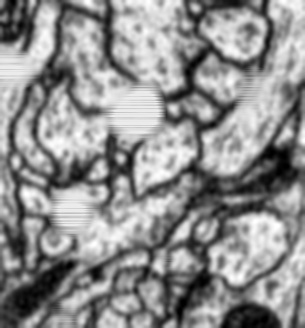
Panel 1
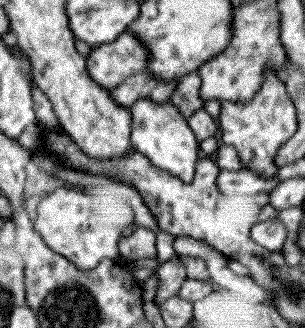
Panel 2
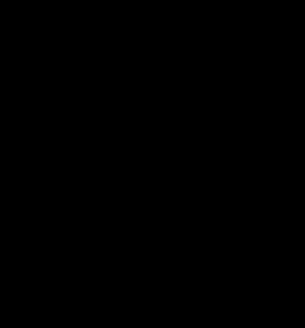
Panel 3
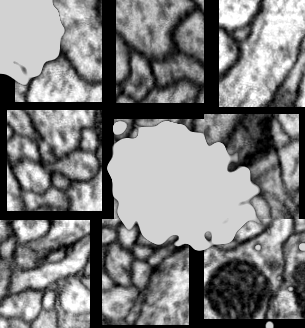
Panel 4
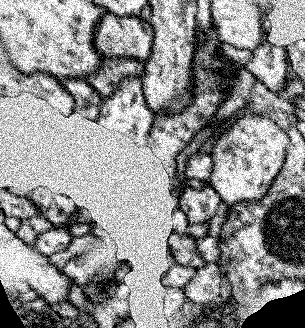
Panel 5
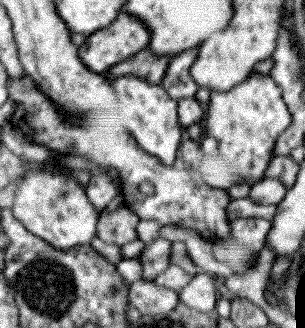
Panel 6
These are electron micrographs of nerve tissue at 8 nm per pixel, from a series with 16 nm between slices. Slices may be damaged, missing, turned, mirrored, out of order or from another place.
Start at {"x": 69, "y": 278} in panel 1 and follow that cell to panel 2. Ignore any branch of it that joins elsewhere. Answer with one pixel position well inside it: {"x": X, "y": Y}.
{"x": 199, "y": 210}

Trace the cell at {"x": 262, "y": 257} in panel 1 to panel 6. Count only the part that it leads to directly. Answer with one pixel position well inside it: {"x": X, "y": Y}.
{"x": 54, "y": 210}

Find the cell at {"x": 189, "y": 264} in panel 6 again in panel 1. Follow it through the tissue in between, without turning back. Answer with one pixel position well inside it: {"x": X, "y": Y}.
{"x": 126, "y": 280}

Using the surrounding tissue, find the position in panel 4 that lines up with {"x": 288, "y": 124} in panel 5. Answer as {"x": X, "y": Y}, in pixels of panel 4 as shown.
{"x": 281, "y": 217}

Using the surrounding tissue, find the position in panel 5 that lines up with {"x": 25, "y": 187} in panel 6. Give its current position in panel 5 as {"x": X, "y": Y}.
{"x": 263, "y": 121}

